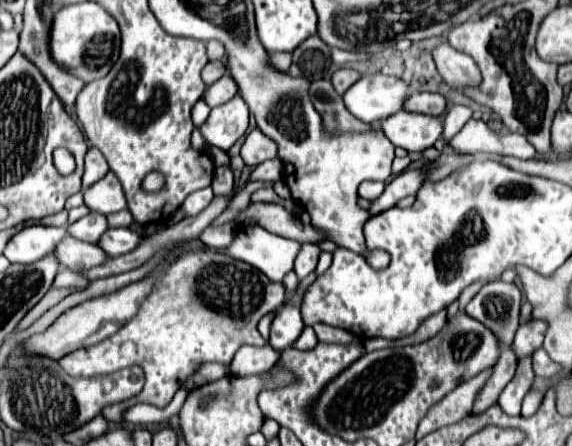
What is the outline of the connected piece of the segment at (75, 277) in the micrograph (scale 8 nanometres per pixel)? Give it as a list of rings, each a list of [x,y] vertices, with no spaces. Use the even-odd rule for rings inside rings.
[[[62,268],[54,280],[54,288],[68,288],[68,286],[80,286],[80,288],[86,288],[86,278],[80,276],[78,272],[74,270],[68,270],[68,268]]]

